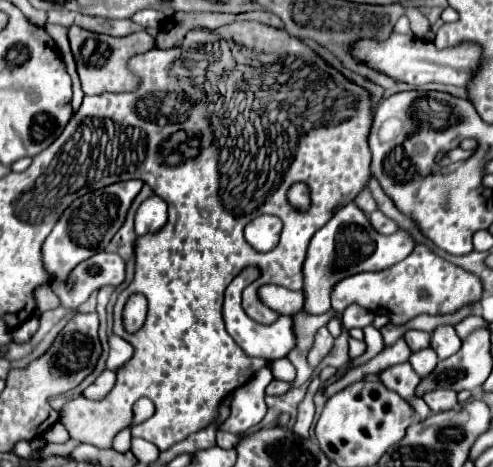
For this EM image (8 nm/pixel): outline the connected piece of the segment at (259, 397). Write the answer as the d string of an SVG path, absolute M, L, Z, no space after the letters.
M261 369L234 392L228 420L218 428L230 434L244 434L266 416L265 389L274 379L270 369Z

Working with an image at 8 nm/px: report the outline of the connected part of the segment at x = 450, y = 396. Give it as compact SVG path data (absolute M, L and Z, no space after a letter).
M434 390L424 396L424 402L430 406L432 412L444 412L458 406L454 390Z

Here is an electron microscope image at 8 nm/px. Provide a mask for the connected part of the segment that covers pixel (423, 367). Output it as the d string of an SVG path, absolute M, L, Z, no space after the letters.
M424 348L424 350L418 350L416 354L410 356L410 364L416 370L416 374L420 378L424 378L424 376L428 376L436 368L438 356L436 356L436 352L432 348Z

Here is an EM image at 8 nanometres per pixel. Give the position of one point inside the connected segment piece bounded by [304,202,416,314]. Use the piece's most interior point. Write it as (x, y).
(348, 244)

